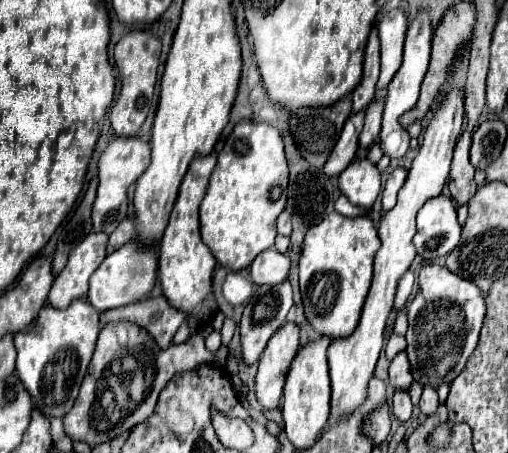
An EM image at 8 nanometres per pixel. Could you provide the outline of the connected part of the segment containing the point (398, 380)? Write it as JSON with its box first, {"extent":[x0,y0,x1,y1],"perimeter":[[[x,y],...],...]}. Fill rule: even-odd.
{"extent":[390,353,412,391],"perimeter":[[[398,353],[394,361],[390,363],[390,385],[396,391],[408,391],[412,385],[412,373],[410,373],[410,363],[406,353]]]}

